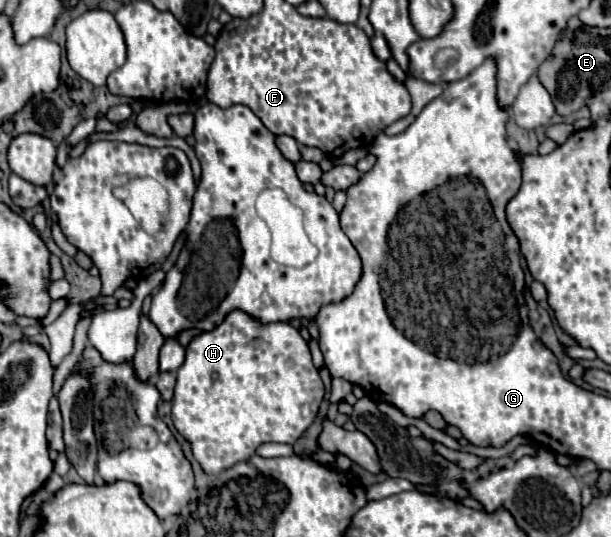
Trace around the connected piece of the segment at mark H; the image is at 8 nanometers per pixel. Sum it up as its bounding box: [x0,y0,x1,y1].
[171,309,325,473]

